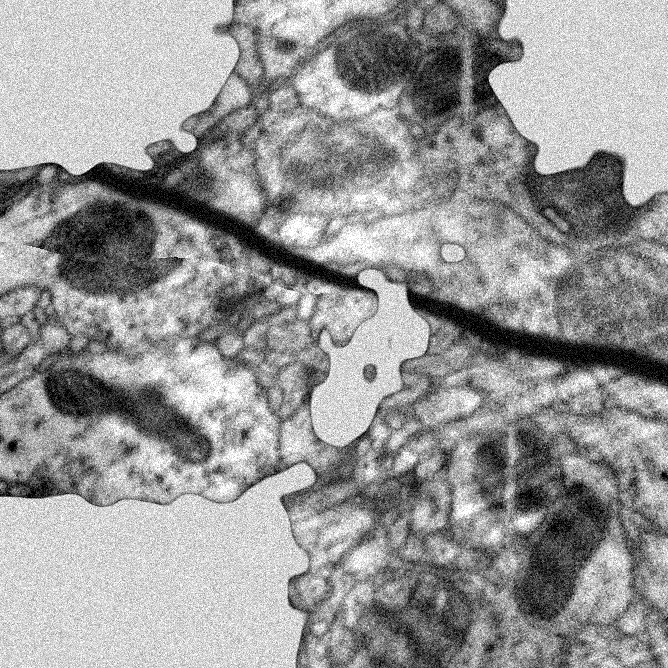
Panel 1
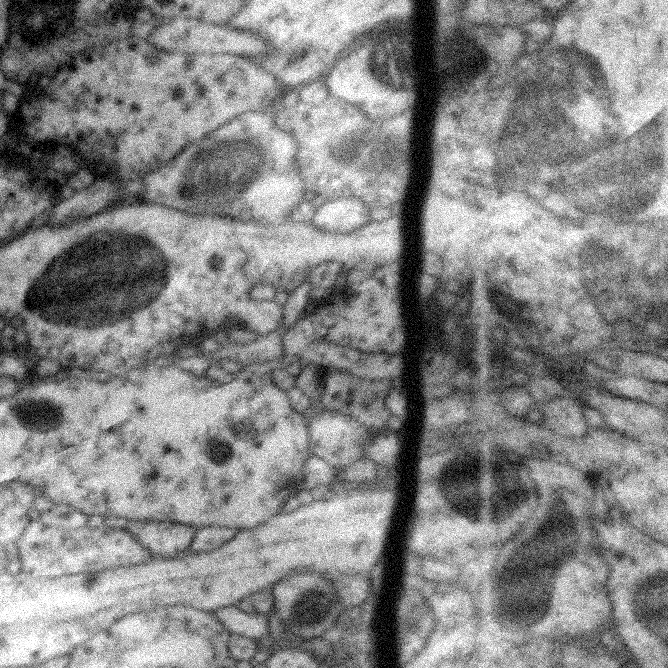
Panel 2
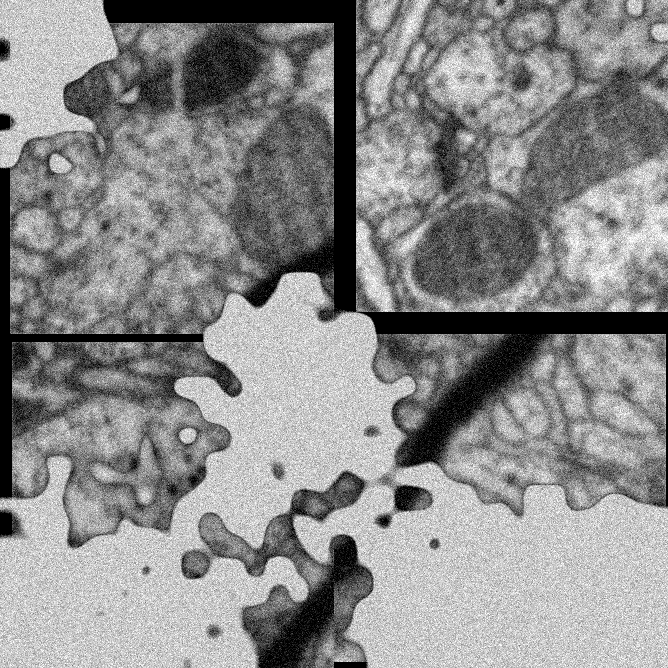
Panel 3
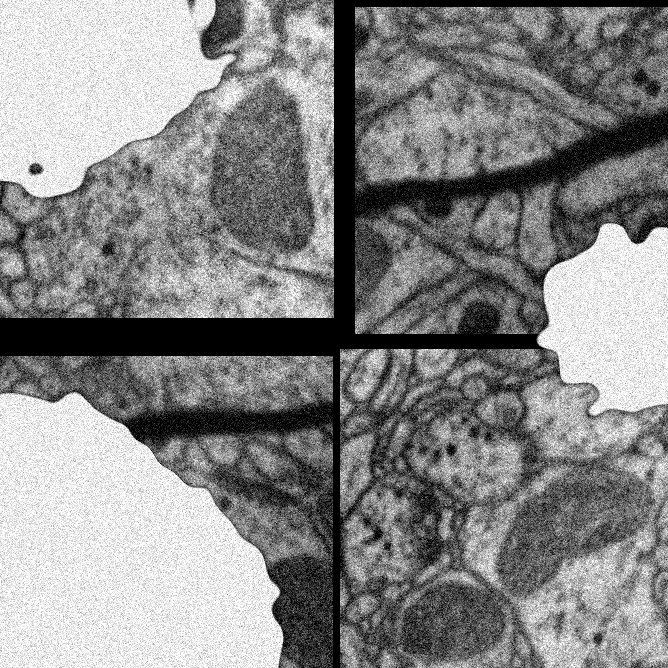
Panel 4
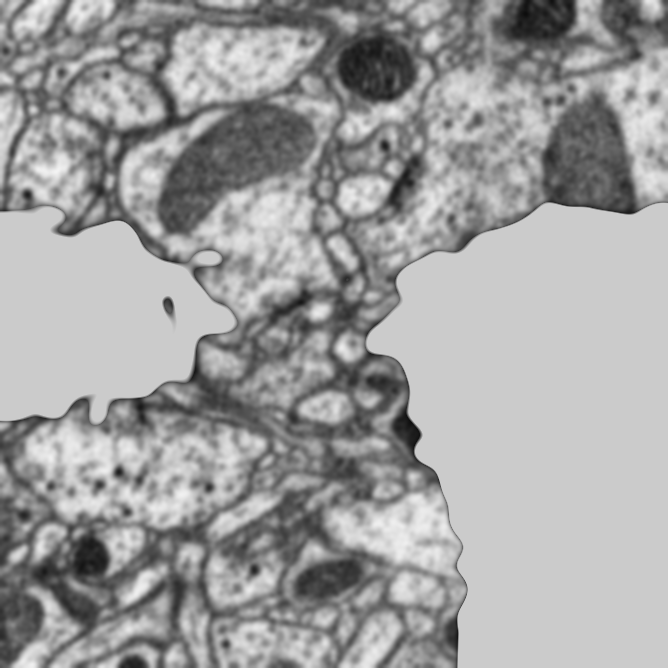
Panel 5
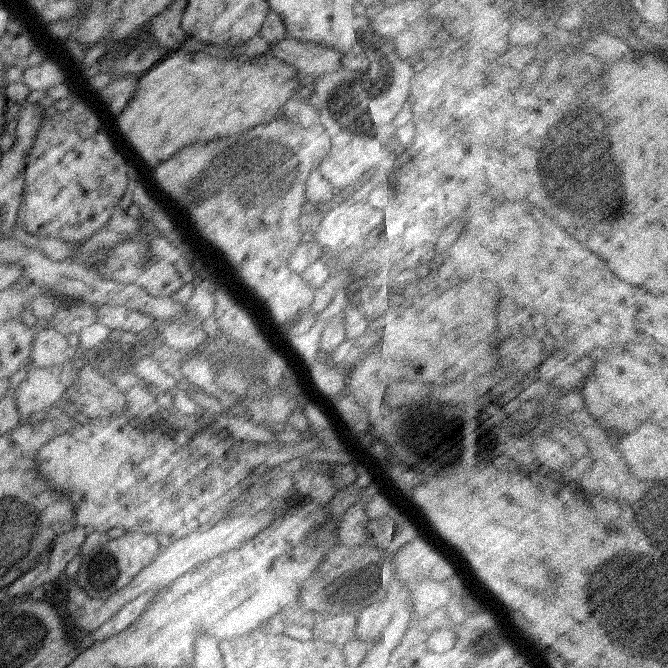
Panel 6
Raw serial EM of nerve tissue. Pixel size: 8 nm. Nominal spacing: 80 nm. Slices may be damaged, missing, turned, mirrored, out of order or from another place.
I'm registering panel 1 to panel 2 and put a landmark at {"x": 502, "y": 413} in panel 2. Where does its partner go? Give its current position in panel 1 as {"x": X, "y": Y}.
{"x": 529, "y": 397}

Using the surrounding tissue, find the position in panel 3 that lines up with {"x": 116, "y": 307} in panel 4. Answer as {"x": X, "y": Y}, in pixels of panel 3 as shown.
{"x": 135, "y": 328}

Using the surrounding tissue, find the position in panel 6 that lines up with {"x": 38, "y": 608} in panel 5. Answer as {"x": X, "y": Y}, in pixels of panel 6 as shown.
{"x": 48, "y": 620}

